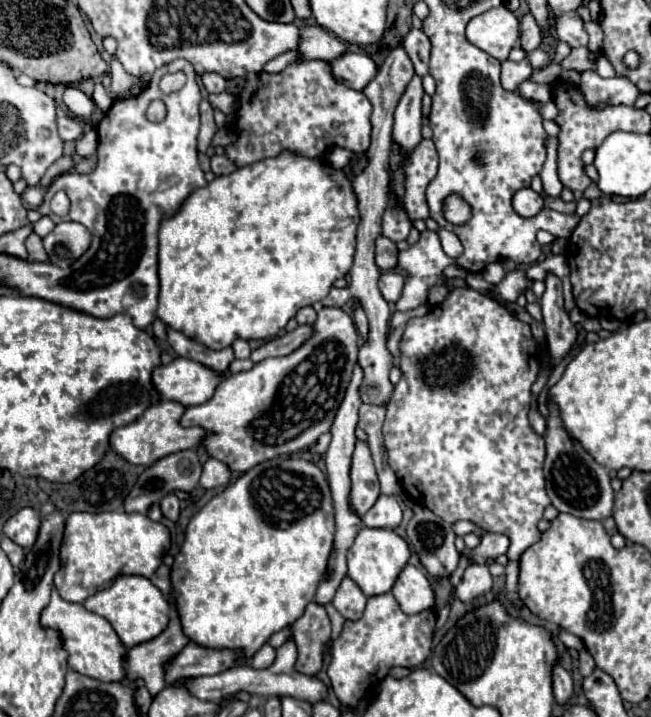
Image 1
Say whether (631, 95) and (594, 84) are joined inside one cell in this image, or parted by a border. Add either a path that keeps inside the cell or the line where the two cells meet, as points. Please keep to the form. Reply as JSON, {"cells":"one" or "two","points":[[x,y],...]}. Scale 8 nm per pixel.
{"cells":"one","points":[[627,89]]}

